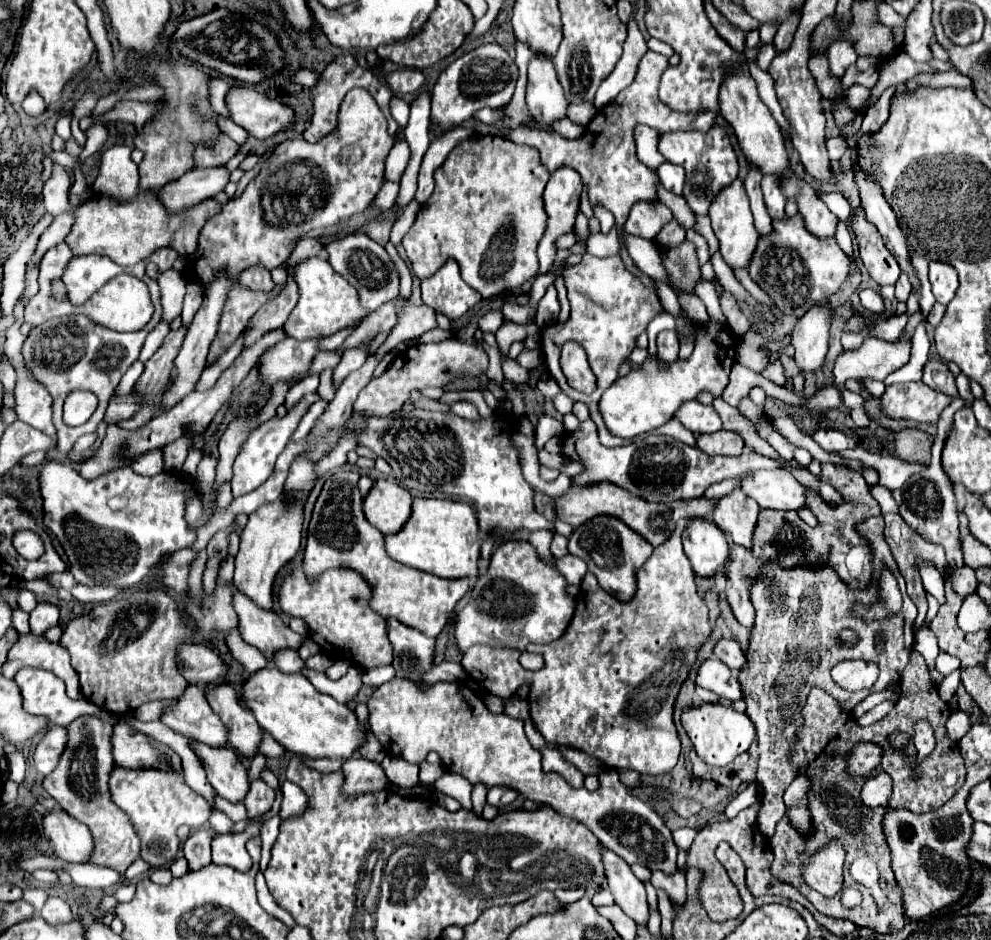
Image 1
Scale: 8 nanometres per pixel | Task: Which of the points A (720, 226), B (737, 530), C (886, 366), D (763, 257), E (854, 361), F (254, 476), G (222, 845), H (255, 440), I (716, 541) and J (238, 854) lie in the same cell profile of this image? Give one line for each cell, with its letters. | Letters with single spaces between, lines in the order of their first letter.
A
B
C E
D
F H
G J
I

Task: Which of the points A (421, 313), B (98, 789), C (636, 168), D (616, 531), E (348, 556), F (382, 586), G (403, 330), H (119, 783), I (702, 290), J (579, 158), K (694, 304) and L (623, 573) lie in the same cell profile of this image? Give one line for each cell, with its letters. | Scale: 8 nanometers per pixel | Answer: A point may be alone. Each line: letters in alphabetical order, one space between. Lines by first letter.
A G
B
C J
D L
E F
H
I
K

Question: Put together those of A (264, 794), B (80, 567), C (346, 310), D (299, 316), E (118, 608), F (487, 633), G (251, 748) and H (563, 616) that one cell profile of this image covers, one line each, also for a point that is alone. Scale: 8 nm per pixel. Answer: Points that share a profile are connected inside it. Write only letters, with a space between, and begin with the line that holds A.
A
B
C D
E
F H
G

